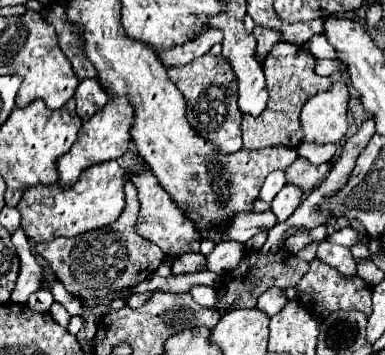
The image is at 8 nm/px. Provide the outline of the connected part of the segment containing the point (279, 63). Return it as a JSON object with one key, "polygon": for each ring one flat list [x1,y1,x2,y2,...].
{"polygon":[[281,42,277,44,263,64,263,72,267,78,269,90,269,104,261,116,245,116,243,118,243,148,265,148,265,146,289,146,297,148,303,140,303,130,299,122,299,112,303,104,333,86,331,78,321,78,313,70,315,56,309,54,305,48]]}

